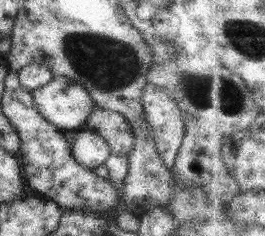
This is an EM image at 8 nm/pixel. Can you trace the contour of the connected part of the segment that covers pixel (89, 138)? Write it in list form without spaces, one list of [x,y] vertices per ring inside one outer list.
[[[86,129],[77,133],[72,153],[80,165],[94,170],[104,165],[111,150],[101,135],[98,135],[96,131]]]

